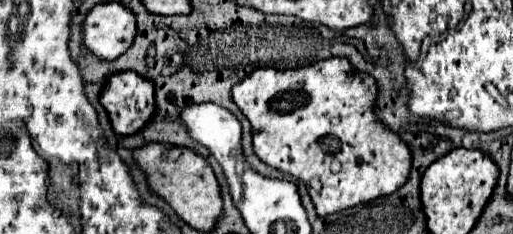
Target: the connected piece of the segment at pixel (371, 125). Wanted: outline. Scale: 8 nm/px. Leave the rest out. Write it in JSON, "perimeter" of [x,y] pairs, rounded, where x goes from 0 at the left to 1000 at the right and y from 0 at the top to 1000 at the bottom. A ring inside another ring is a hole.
{"perimeter":[[[653,244],[653,252],[634,252],[634,261],[622,261],[622,269],[610,269],[602,286],[587,286],[587,295],[563,295],[563,303],[540,303],[540,295],[528,295],[528,286],[517,286],[517,295],[497,295],[489,321],[481,321],[474,346],[466,346],[454,380],[450,380],[450,406],[454,406],[454,432],[458,449],[470,466],[470,483],[485,509],[489,526],[489,551],[493,551],[493,645],[497,662],[520,697],[524,714],[532,722],[544,722],[559,748],[571,748],[575,765],[587,765],[598,808],[602,808],[602,833],[606,833],[606,859],[614,876],[614,902],[622,927],[630,919],[641,919],[641,910],[653,910],[653,902],[665,902],[665,893],[676,893],[676,885],[692,885],[700,868],[715,868],[715,859],[727,859],[743,833],[762,833],[770,808],[778,808],[793,756],[797,756],[797,722],[801,722],[801,654],[793,637],[793,620],[786,620],[786,603],[778,603],[778,585],[770,585],[770,568],[762,568],[758,551],[747,551],[735,509],[731,509],[731,483],[727,483],[727,440],[731,440],[731,355],[723,346],[723,329],[715,312],[700,312],[696,295],[684,286],[684,269],[676,252],[665,252],[665,244]],[[649,705],[661,705],[657,731],[649,731]],[[606,774],[622,774],[626,782],[626,808],[622,816],[610,816],[602,791]]]}

